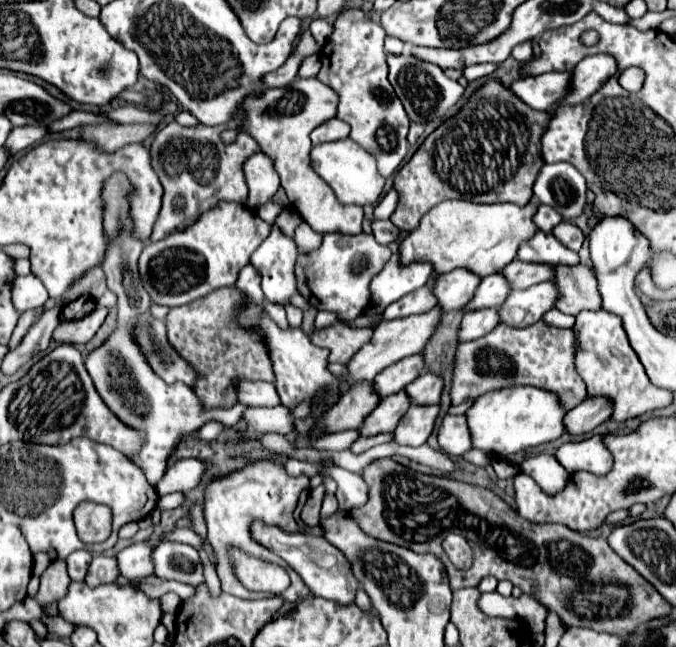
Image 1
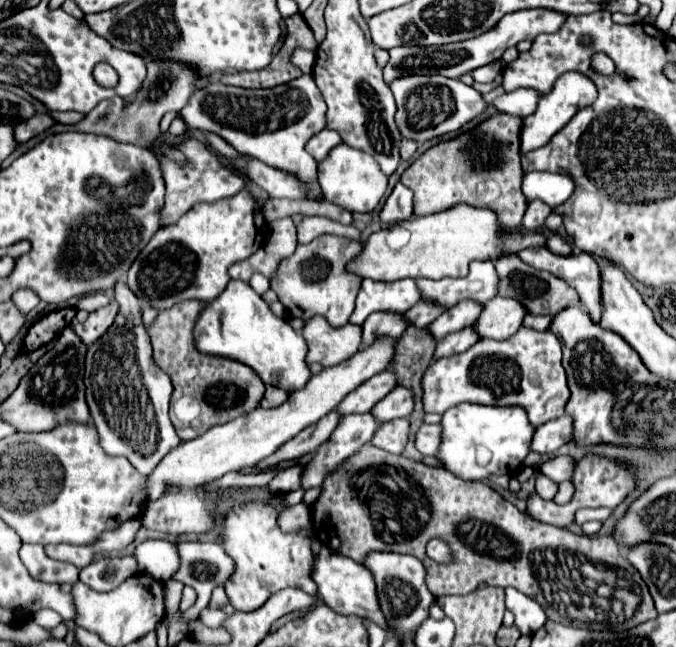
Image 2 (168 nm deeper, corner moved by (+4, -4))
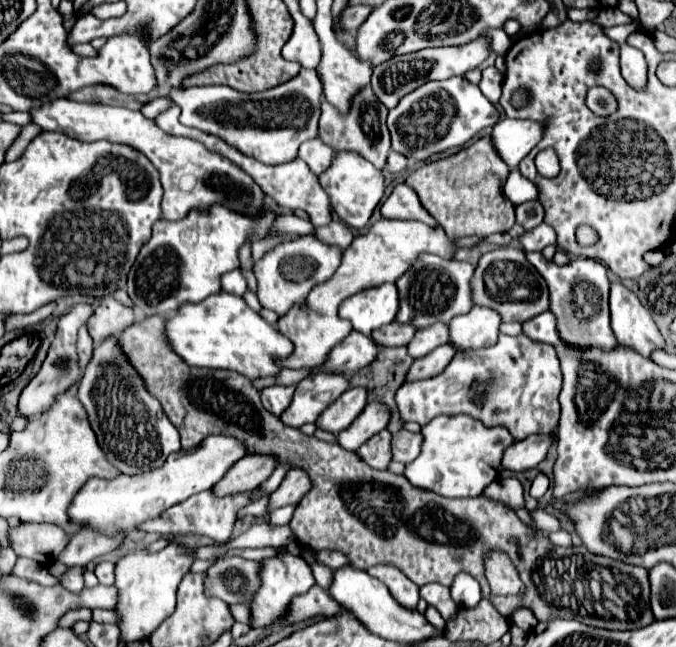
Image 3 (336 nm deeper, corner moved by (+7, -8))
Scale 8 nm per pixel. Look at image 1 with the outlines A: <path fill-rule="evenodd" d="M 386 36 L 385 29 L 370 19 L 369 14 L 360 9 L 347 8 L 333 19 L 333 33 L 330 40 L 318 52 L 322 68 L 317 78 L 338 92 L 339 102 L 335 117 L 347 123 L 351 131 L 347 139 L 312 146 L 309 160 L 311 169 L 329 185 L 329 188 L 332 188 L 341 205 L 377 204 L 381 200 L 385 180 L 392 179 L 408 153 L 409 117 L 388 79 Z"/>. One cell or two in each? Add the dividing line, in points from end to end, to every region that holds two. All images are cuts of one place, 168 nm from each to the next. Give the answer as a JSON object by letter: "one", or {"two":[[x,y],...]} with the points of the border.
{"A":{"two":[[349,138],[371,154],[376,161],[377,171],[385,179]]}}

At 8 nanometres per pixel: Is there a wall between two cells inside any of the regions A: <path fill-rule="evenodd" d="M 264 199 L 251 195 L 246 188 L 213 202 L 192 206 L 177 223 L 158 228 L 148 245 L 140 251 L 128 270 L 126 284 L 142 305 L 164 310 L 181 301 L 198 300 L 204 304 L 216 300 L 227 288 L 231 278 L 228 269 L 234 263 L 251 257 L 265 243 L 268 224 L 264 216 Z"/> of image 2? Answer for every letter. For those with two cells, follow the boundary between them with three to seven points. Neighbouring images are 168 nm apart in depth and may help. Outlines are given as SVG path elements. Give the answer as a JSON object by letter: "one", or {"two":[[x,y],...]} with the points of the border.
{"A":"one"}

